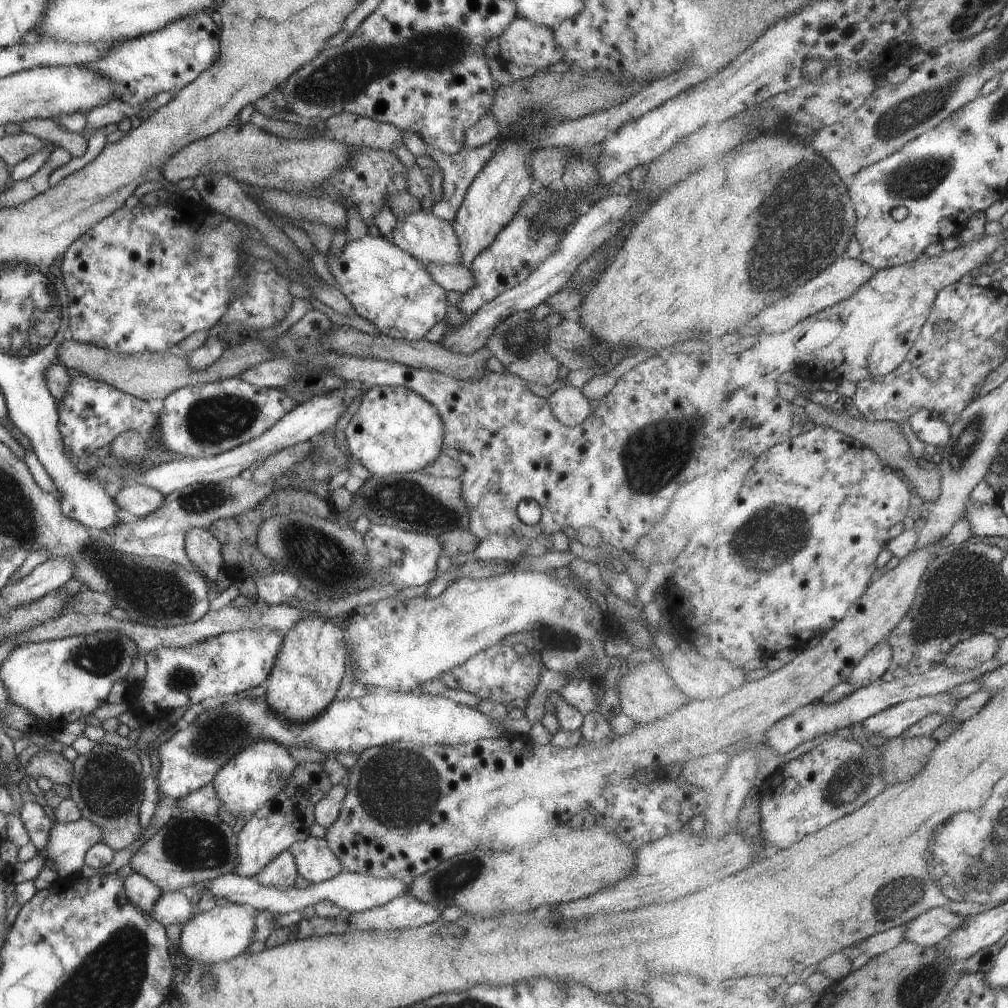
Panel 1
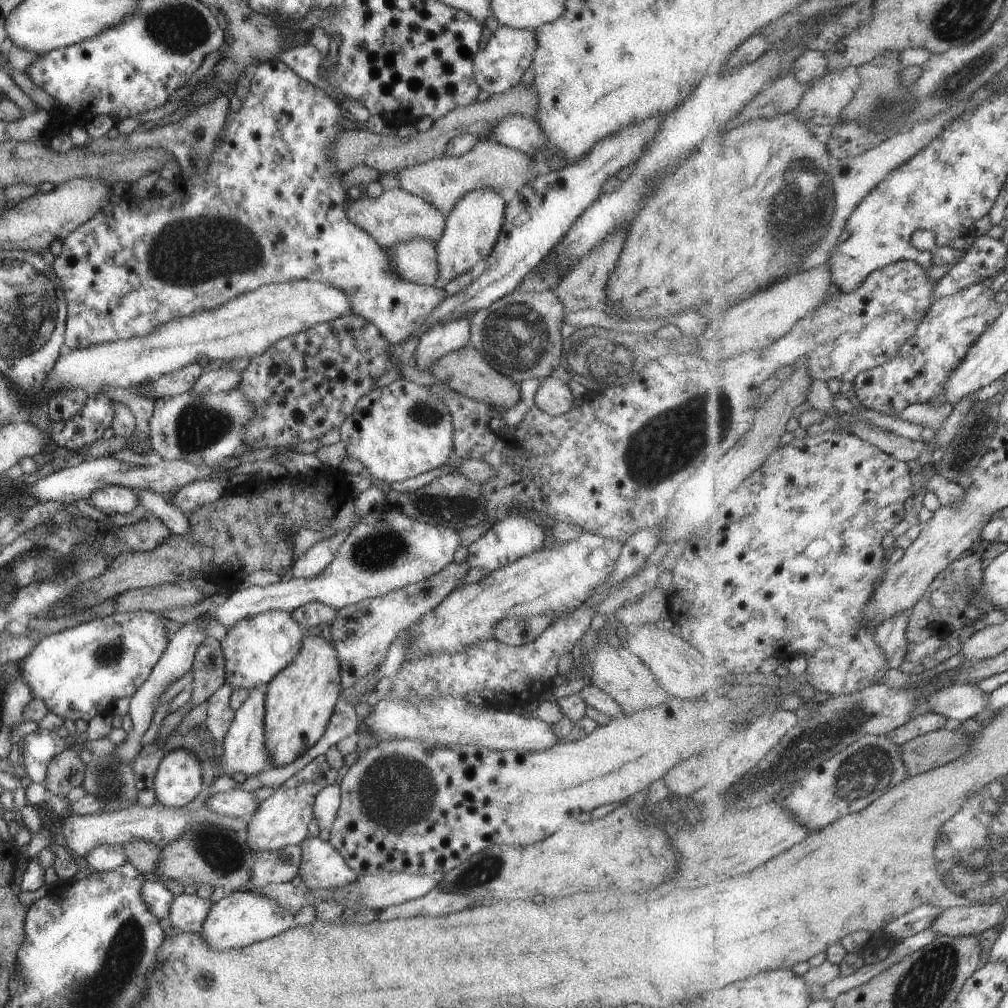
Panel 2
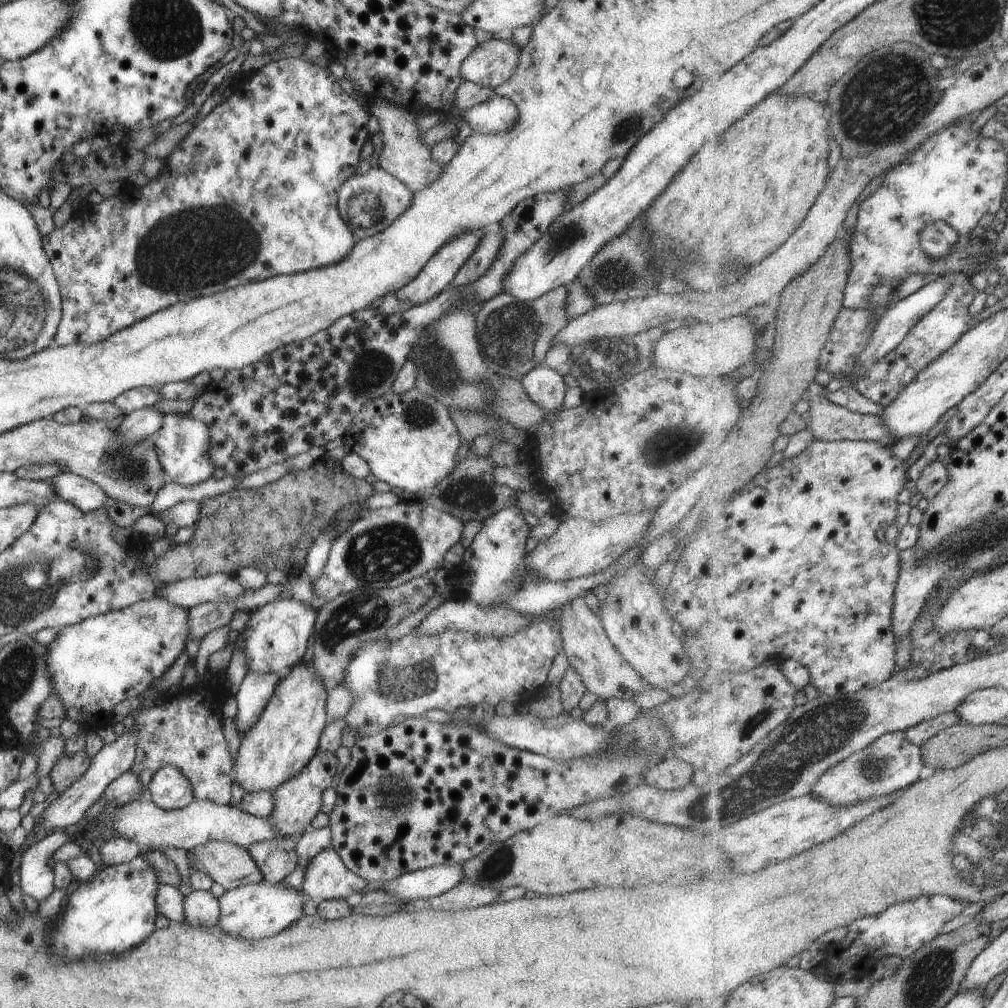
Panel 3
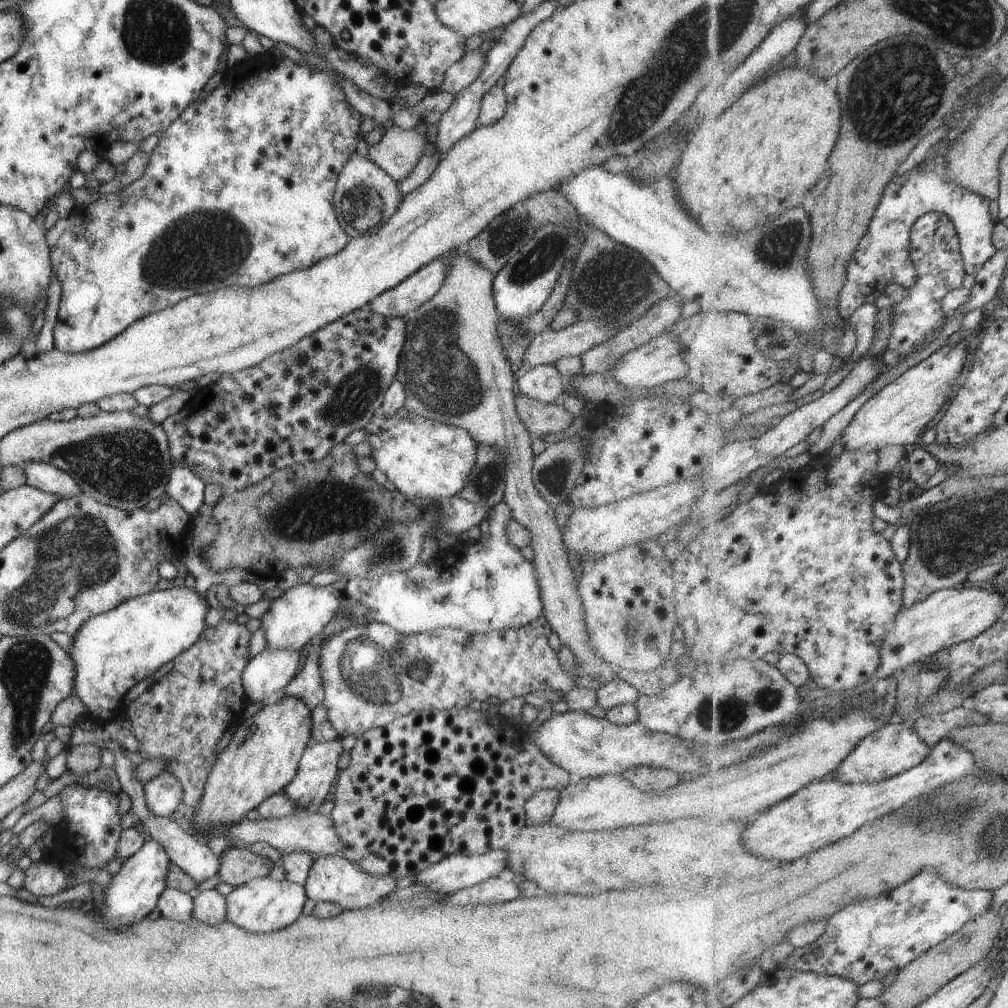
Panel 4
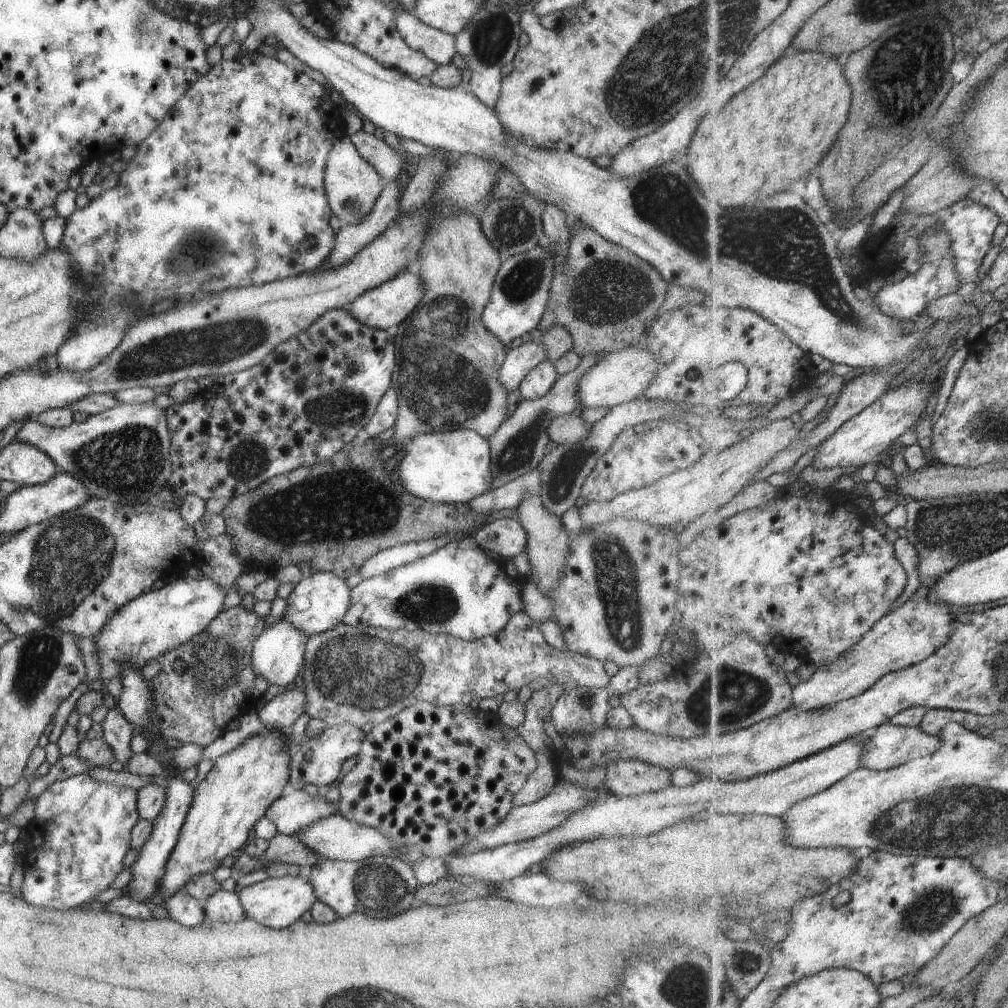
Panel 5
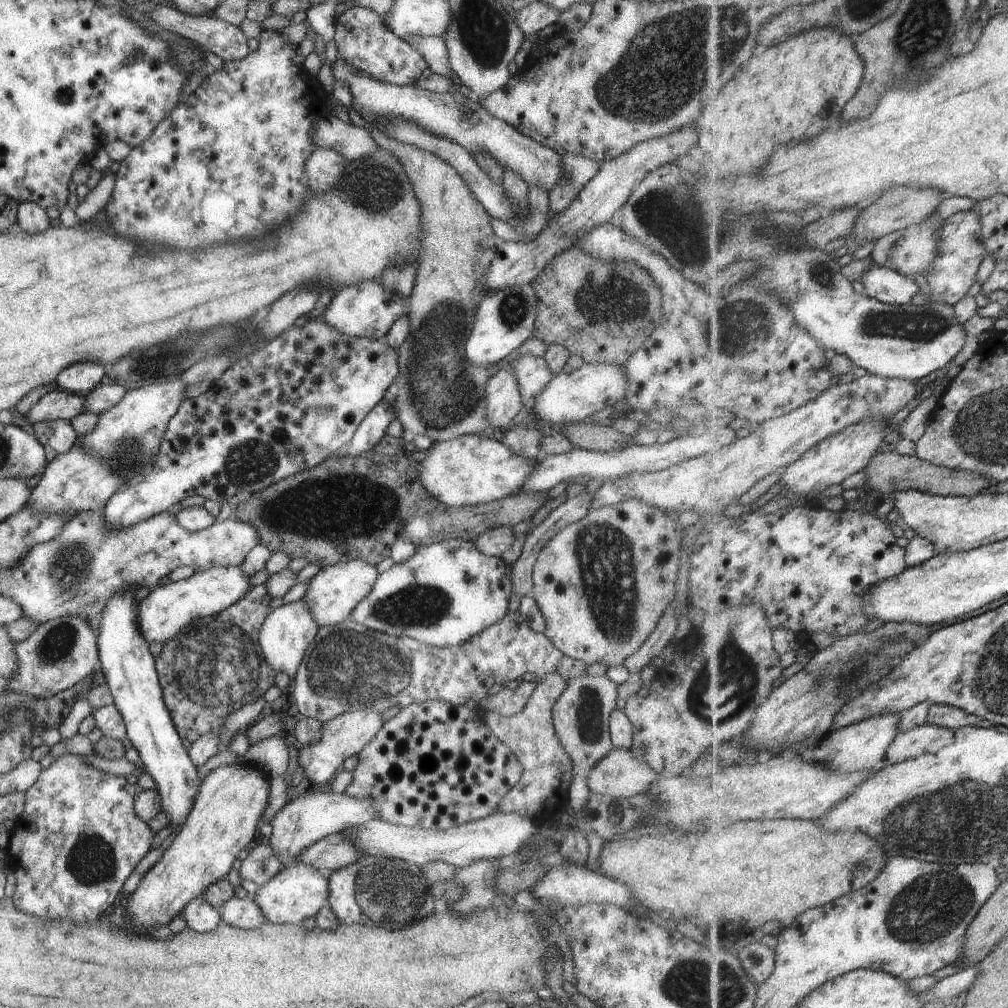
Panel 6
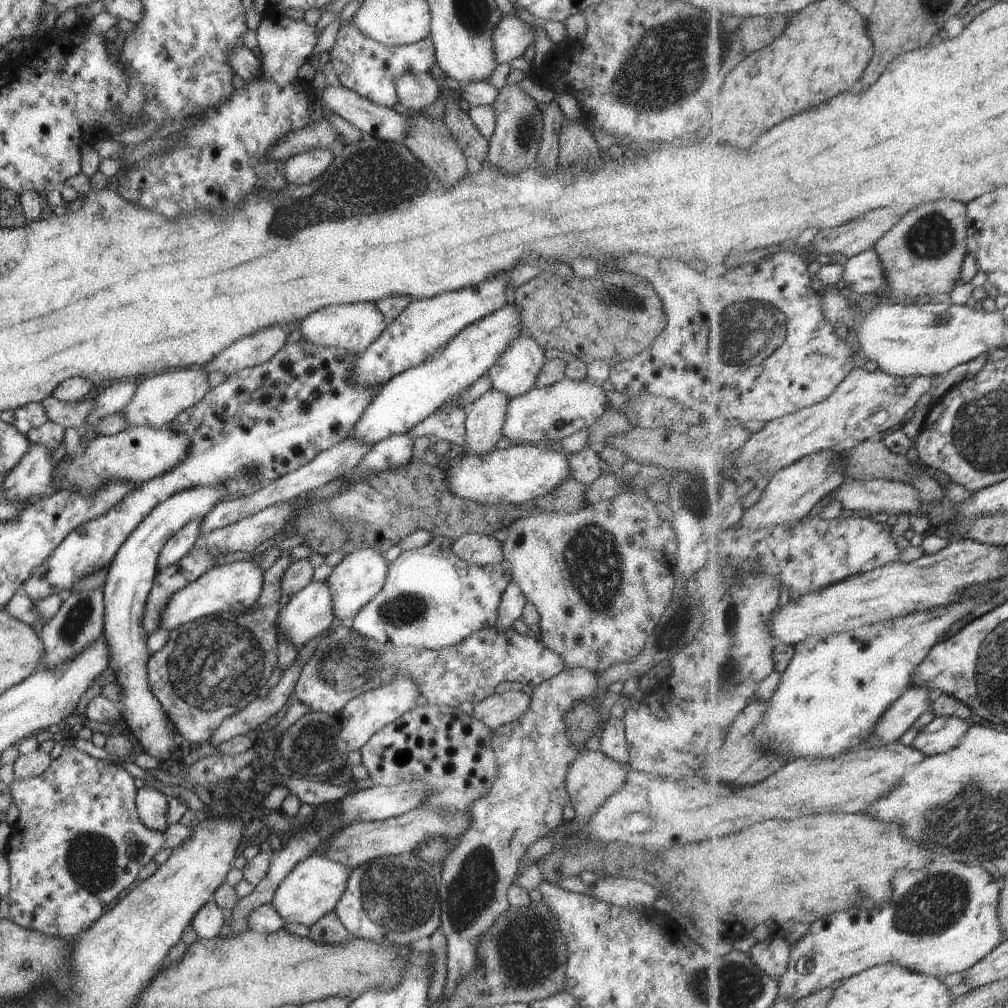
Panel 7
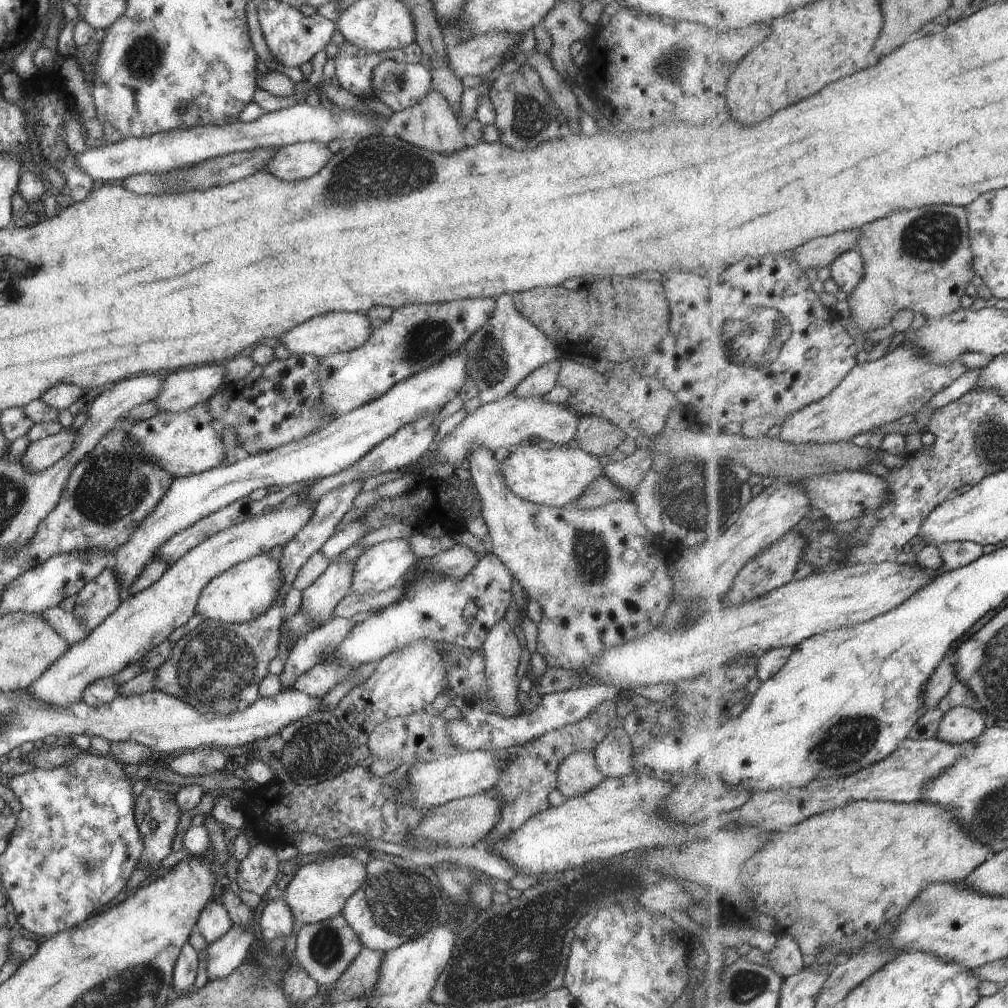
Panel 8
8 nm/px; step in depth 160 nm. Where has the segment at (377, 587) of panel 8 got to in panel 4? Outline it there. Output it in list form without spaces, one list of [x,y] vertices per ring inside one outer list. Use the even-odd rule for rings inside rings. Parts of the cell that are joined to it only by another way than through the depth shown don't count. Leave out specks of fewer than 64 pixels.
[[[305,583],[288,588],[281,596],[272,600],[264,614],[259,617],[266,646],[270,649],[290,649],[291,651],[299,651],[303,646],[308,646],[312,638],[334,616],[342,598],[342,592],[332,584],[313,588]]]

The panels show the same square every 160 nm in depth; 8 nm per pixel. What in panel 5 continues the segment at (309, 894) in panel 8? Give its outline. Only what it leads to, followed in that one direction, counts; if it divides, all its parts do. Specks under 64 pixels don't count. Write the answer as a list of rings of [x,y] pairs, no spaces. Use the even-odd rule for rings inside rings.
[[[307,873],[282,877],[267,876],[259,882],[245,885],[237,896],[245,917],[272,929],[290,927],[316,900]]]

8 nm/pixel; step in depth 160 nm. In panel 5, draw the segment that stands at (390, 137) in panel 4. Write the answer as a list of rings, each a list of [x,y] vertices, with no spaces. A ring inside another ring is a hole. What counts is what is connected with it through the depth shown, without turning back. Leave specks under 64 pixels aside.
[[[361,129],[348,137],[361,158],[370,164],[381,179],[395,181],[402,175],[403,166],[400,154],[389,148],[382,139],[364,133]]]

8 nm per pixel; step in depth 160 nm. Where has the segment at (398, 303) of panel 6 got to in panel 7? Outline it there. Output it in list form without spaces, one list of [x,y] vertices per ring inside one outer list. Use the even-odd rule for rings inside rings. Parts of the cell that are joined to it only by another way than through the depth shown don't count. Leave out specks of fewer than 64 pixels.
[[[355,302],[355,304],[331,304],[327,308],[315,310],[296,325],[301,338],[320,347],[339,347],[348,353],[362,353],[387,326],[383,315],[373,302]]]

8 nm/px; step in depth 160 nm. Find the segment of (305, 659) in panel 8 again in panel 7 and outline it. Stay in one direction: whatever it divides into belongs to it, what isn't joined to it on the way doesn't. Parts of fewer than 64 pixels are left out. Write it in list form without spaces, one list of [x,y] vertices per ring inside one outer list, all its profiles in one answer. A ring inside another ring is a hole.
[[[294,660],[285,672],[281,672],[276,686],[268,690],[265,697],[258,696],[241,710],[223,719],[209,735],[207,741],[211,746],[216,747],[237,735],[253,733],[253,730],[260,731],[267,718],[275,714],[289,698],[300,668]]]

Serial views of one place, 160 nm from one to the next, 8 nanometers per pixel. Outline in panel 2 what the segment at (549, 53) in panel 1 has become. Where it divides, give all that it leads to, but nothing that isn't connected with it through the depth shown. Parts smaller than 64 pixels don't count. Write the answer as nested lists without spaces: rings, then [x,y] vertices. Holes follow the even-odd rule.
[[[499,26],[487,44],[474,54],[472,62],[474,82],[490,95],[512,89],[519,83],[519,78],[525,72],[525,68],[530,66],[535,47],[536,40],[533,30]]]

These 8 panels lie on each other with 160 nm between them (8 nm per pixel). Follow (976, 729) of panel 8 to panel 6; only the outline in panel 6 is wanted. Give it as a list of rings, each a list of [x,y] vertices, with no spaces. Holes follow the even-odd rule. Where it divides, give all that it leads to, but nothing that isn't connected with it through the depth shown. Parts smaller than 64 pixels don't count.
[[[925,725],[906,733],[899,733],[892,740],[886,759],[894,764],[916,759],[927,753],[938,753],[956,741],[956,732],[937,725]]]

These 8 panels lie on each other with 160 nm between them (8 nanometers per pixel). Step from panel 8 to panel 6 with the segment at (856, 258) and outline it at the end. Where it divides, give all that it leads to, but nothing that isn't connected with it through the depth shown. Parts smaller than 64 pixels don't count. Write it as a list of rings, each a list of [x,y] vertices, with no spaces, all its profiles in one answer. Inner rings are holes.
[[[873,263],[861,282],[864,284],[865,294],[891,306],[908,305],[921,290],[917,282],[894,270],[890,263],[884,266]]]

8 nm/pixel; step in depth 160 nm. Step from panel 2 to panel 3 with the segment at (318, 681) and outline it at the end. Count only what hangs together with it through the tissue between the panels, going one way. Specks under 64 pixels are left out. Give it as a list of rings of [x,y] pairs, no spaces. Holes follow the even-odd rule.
[[[299,662],[292,666],[289,672],[281,677],[275,685],[267,704],[260,712],[255,724],[248,729],[246,735],[240,740],[237,759],[232,764],[230,777],[232,783],[237,782],[243,788],[243,793],[252,793],[261,790],[273,790],[292,776],[295,776],[315,754],[318,749],[318,740],[323,727],[329,722],[326,715],[326,688],[316,670],[307,665],[307,662]]]

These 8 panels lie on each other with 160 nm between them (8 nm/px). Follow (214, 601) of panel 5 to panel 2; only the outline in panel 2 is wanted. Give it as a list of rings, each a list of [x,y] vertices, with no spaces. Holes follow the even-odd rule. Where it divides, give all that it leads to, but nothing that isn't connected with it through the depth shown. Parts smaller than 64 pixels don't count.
[[[135,611],[93,618],[73,628],[67,628],[43,636],[41,640],[19,660],[18,676],[30,688],[33,697],[45,703],[48,712],[62,720],[91,720],[111,707],[116,698],[129,698],[149,676],[167,646],[165,623],[167,620],[151,611]]]

